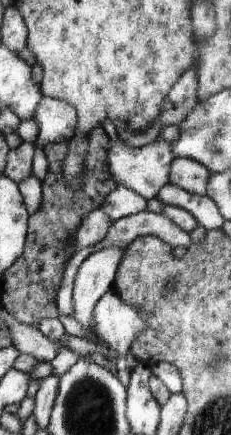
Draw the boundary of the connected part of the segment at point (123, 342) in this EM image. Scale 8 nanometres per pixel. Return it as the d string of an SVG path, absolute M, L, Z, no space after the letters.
M111 289L94 306L92 330L118 352L117 378L124 388L128 388L131 371L126 368L126 354L131 349L132 342L146 330L146 314L128 306Z

